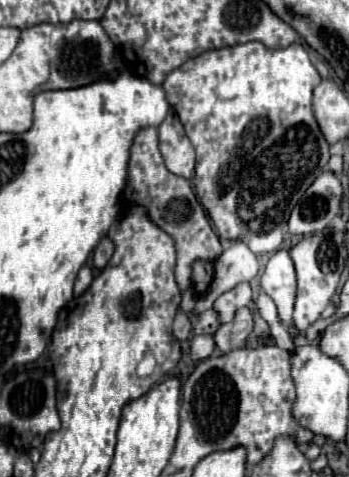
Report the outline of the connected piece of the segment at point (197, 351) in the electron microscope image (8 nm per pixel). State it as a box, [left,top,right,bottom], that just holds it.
[190,335,216,359]

